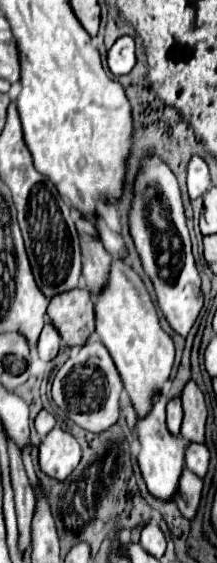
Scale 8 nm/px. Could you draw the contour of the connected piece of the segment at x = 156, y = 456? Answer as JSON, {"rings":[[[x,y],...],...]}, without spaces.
{"rings":[[[163,391],[155,393],[155,397],[151,399],[151,411],[147,413],[147,417],[139,417],[135,423],[135,437],[141,445],[137,463],[149,493],[159,499],[171,499],[171,493],[175,493],[175,485],[179,483],[179,473],[185,463],[183,461],[185,443],[179,437],[173,437],[165,427],[165,405],[167,405],[167,397],[163,395]]]}

